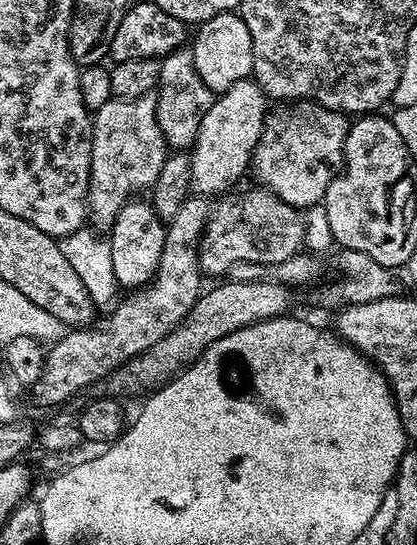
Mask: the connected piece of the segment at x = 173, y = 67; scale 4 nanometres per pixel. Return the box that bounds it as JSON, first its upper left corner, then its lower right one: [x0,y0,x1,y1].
[156,46,216,150]

